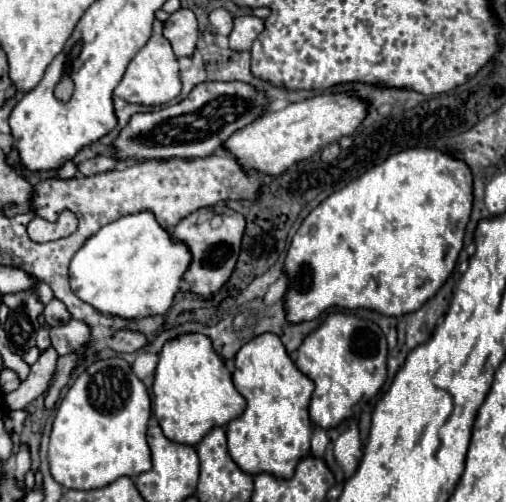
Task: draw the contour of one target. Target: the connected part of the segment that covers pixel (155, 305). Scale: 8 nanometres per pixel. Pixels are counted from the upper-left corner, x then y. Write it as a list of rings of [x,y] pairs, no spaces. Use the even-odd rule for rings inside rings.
[[[143,211],[111,221],[95,235],[91,235],[71,259],[69,281],[73,293],[81,301],[89,303],[95,311],[103,315],[117,315],[123,319],[143,319],[151,315],[163,315],[171,307],[187,263],[191,263],[191,253],[187,251],[187,247],[183,247],[183,243],[171,243],[169,233],[159,227],[159,223],[155,223],[155,217],[149,211]]]

